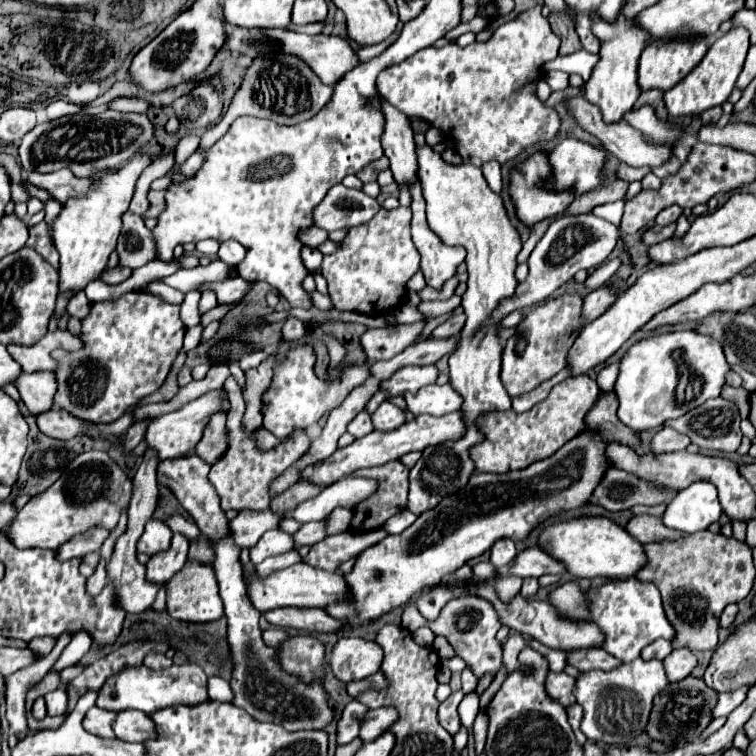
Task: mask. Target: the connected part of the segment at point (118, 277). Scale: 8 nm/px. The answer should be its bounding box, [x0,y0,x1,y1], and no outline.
[105,267,133,285]

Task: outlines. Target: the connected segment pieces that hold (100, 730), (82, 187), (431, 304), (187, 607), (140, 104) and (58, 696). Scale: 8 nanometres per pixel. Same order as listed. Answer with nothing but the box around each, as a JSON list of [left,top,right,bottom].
[[83,707,115,739],[27,169,91,203],[418,294,461,318],[167,561,223,623],[109,97,151,113],[45,689,67,715]]

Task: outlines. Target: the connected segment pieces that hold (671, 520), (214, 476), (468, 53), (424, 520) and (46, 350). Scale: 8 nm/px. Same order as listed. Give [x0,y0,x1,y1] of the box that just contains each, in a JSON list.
[[663,481,721,533],[209,377,309,511],[377,7,561,167],[323,393,639,629],[7,329,83,373]]

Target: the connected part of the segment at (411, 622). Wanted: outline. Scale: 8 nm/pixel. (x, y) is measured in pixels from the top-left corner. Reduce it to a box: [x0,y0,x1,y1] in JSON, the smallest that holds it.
[401,597,501,679]

